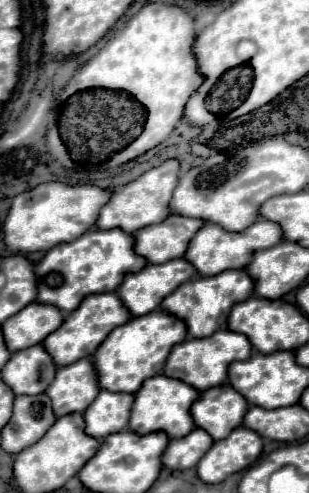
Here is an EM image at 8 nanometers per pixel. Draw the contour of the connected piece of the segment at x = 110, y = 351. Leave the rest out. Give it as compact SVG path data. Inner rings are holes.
M153 310L145 316L131 318L127 324L117 326L93 356L99 374L99 386L109 392L135 394L149 376L157 376L163 372L171 348L183 342L185 338L187 338L185 322L169 312Z

